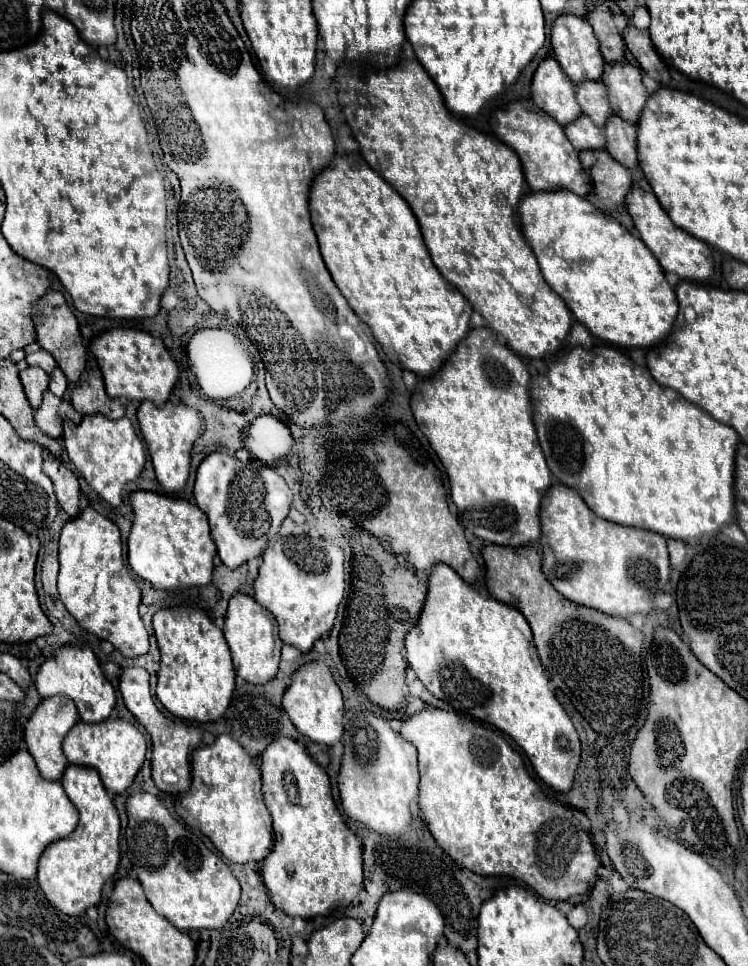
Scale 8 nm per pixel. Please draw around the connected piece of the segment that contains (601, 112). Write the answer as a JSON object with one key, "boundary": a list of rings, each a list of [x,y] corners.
{"boundary":[[[581,81],[577,83],[577,103],[597,127],[603,127],[613,113],[607,101],[607,91],[601,81]]]}

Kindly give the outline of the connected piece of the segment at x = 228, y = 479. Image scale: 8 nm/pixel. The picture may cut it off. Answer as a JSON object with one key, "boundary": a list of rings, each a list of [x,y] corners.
{"boundary":[[[215,451],[199,463],[195,477],[195,501],[209,517],[211,537],[221,561],[229,569],[237,569],[251,557],[261,555],[269,541],[277,537],[293,503],[293,493],[273,467],[263,465],[257,459],[243,463],[233,455]]]}

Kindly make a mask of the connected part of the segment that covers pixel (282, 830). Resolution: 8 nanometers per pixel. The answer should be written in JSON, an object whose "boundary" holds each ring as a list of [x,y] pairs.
{"boundary":[[[279,737],[273,739],[269,747],[261,753],[261,775],[263,775],[263,797],[273,817],[273,835],[275,835],[275,847],[265,857],[265,867],[261,869],[261,875],[265,887],[269,889],[273,905],[291,917],[301,917],[301,919],[311,919],[317,915],[325,915],[333,909],[349,907],[363,887],[361,841],[343,821],[333,801],[331,783],[325,769],[309,757],[303,743],[289,737]]]}

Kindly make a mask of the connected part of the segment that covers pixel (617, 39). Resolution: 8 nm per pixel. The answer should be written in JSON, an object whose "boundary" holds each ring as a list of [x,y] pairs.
{"boundary":[[[603,3],[587,5],[587,19],[599,41],[599,49],[607,63],[619,63],[625,59],[625,43],[615,27],[611,11]]]}

